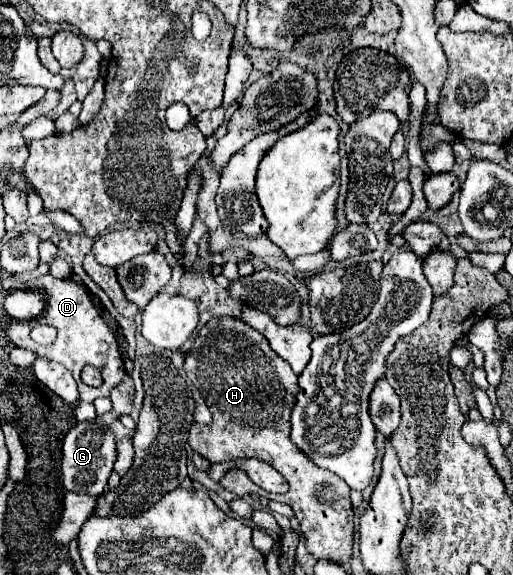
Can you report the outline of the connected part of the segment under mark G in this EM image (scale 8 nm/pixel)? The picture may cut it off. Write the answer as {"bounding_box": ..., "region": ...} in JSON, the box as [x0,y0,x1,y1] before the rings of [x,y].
{"bounding_box":[60,419,116,497],"region":[[[98,419],[78,423],[76,427],[72,427],[66,433],[64,445],[62,445],[60,477],[62,477],[64,489],[72,491],[72,493],[80,493],[80,495],[98,497],[106,489],[108,477],[114,467],[114,459],[116,459],[116,439],[114,439],[112,431]]]}

